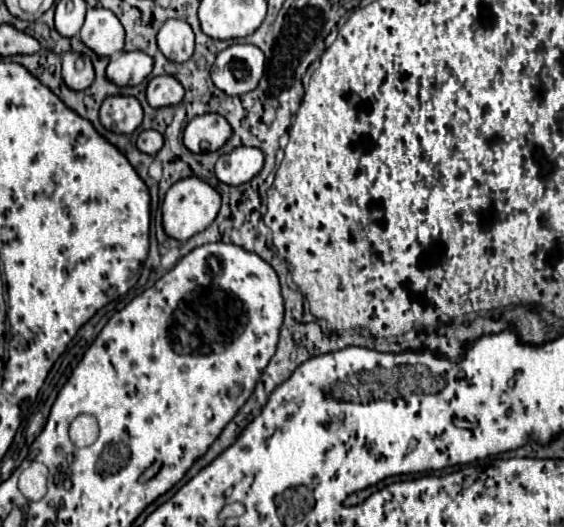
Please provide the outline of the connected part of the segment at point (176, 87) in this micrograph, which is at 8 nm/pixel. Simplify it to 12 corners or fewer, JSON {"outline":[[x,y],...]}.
{"outline":[[157,76],[147,86],[153,108],[175,106],[183,86],[173,76]]}

